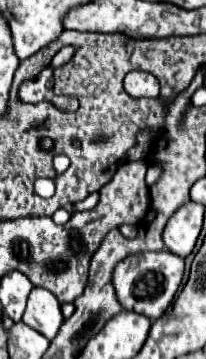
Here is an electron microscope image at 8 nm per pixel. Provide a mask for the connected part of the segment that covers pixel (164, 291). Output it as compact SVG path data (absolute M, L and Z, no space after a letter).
M164 250L164 252L142 252L138 254L140 260L134 266L134 256L124 258L112 276L114 288L116 288L116 296L120 300L120 304L136 314L142 314L150 320L158 320L166 314L166 310L172 306L176 290L182 282L184 276L184 258Z

